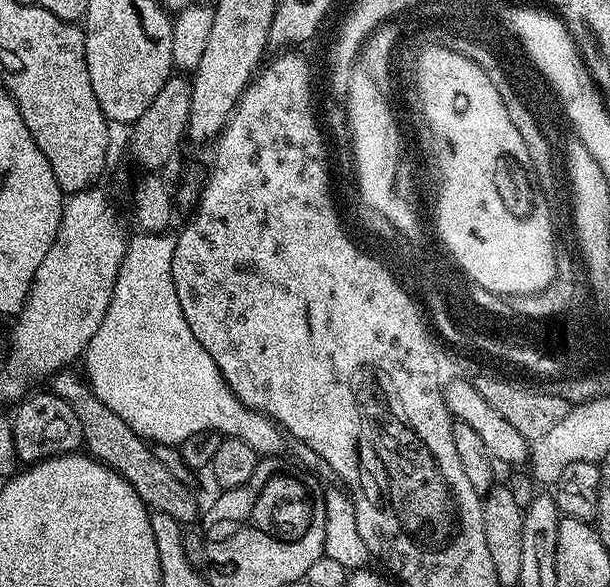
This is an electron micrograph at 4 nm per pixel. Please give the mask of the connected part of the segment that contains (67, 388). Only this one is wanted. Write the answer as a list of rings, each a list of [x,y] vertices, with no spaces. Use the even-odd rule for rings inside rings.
[[[70,368],[60,369],[58,373],[50,378],[50,392],[55,393],[69,407],[73,407],[77,419],[81,423],[83,432],[83,445],[86,452],[94,457],[101,464],[109,466],[113,471],[117,471],[141,495],[141,499],[147,504],[148,510],[169,515],[182,525],[198,522],[201,505],[199,505],[189,489],[191,488],[186,482],[183,482],[173,476],[167,467],[163,465],[153,455],[151,447],[143,438],[138,437],[111,408],[105,407],[101,399],[91,389],[91,383],[80,372],[72,371]]]

